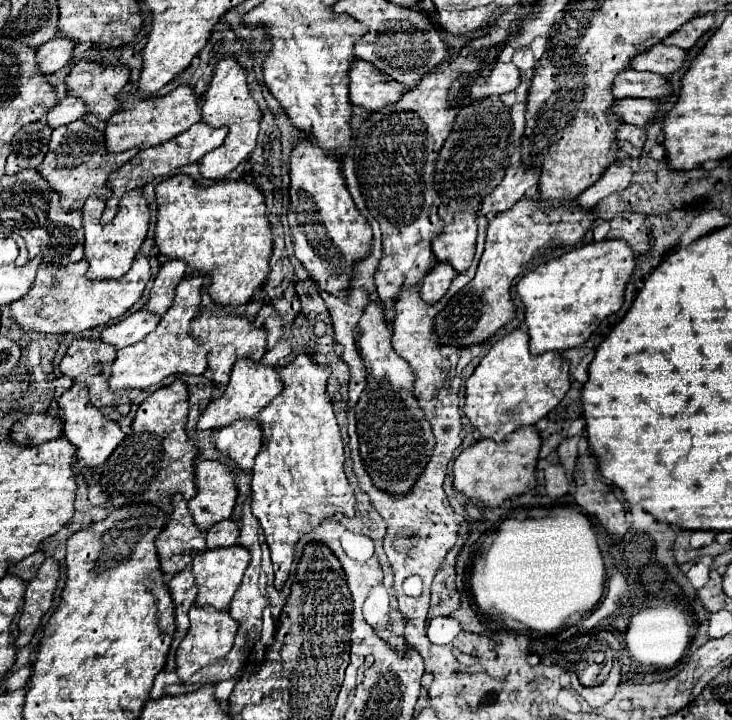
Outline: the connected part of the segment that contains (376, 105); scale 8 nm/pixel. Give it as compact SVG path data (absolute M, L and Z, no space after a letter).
M354 59L350 67L350 101L356 107L366 111L380 111L382 107L396 103L404 87L392 77L384 75L380 69L372 67L372 63Z

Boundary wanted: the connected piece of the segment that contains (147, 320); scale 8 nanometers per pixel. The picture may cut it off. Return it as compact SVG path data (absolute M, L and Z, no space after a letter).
M140 309L140 311L136 311L128 317L124 317L122 321L118 321L114 325L108 325L102 331L100 341L108 343L108 345L114 345L116 349L134 345L134 343L142 341L158 325L158 321L160 319L156 315L152 315L146 309Z

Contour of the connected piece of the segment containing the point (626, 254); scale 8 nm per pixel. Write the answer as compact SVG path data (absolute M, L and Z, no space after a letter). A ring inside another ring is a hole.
M604 239L564 253L558 259L538 265L534 271L524 275L516 285L516 295L524 303L524 323L530 335L530 353L540 355L546 351L564 351L582 345L590 333L600 325L602 319L616 313L624 303L624 289L634 269L634 251L626 241Z

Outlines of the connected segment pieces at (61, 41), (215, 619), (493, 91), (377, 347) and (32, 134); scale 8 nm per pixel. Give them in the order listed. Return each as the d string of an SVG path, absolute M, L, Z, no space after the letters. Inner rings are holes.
M54 37L52 41L46 41L36 49L38 69L44 75L52 75L60 71L64 65L72 61L72 49L74 49L74 43L66 37Z
M192 607L190 609L190 629L176 651L176 675L180 681L188 681L198 669L222 661L232 649L236 635L236 621L228 611L216 611L214 607Z
M500 59L494 61L488 77L476 77L470 85L470 99L482 99L492 95L502 95L514 91L520 83L520 73L512 63L502 63Z
M370 301L364 307L358 321L358 335L360 357L364 359L368 373L368 385L354 409L358 419L360 453L374 485L394 495L402 495L410 491L432 455L432 429L424 417L424 411L418 407L416 397L412 395L412 369L390 345L390 329L380 301Z
M44 119L24 125L12 139L12 153L6 159L6 175L16 175L22 169L34 169L42 163L48 151L52 129Z

